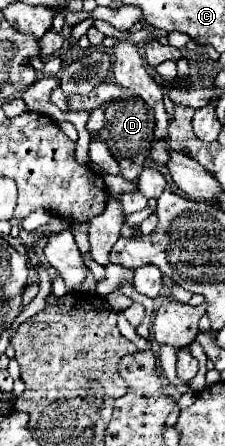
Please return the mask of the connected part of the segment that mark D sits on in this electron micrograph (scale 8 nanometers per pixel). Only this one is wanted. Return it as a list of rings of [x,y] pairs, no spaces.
[[[127,97],[127,99],[115,99],[111,103],[107,103],[105,107],[105,127],[91,133],[95,139],[103,141],[109,151],[113,153],[113,157],[117,159],[119,167],[121,167],[121,175],[129,181],[137,181],[143,163],[151,151],[153,145],[153,135],[155,135],[155,113],[153,109],[143,103],[143,99],[139,97]]]

